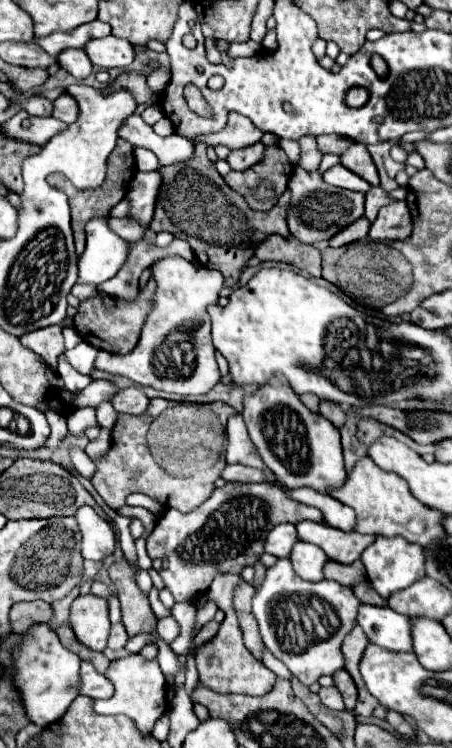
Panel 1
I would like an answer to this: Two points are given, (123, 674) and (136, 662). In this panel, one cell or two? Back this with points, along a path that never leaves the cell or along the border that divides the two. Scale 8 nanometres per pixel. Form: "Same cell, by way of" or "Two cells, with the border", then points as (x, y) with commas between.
Same cell, by way of (130, 669)

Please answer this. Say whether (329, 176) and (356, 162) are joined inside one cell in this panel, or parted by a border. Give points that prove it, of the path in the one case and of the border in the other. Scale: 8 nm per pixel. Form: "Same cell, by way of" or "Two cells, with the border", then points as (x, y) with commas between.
Two cells, with the border (340, 163), (343, 164), (345, 168), (351, 170), (351, 172), (357, 174), (357, 176), (363, 178), (363, 180), (366, 180), (372, 187)

